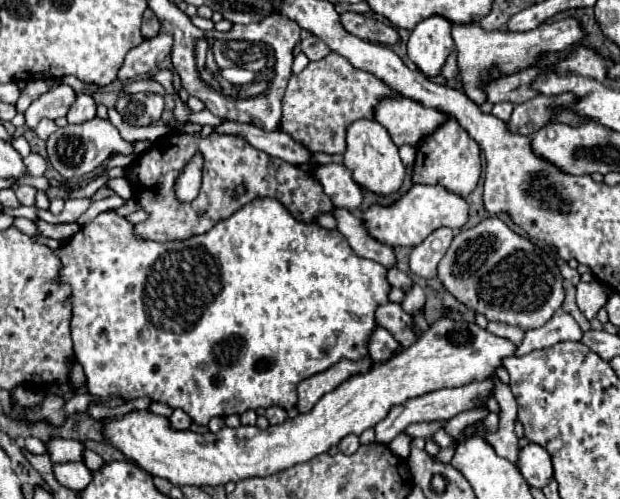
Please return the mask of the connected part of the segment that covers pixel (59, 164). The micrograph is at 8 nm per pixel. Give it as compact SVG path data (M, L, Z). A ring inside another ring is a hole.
M93 118L85 124L67 124L53 132L47 140L47 154L51 166L65 178L65 180L79 180L81 176L93 172L99 168L105 160L109 160L113 154L133 154L133 144L123 140L119 130L109 122L101 118Z

